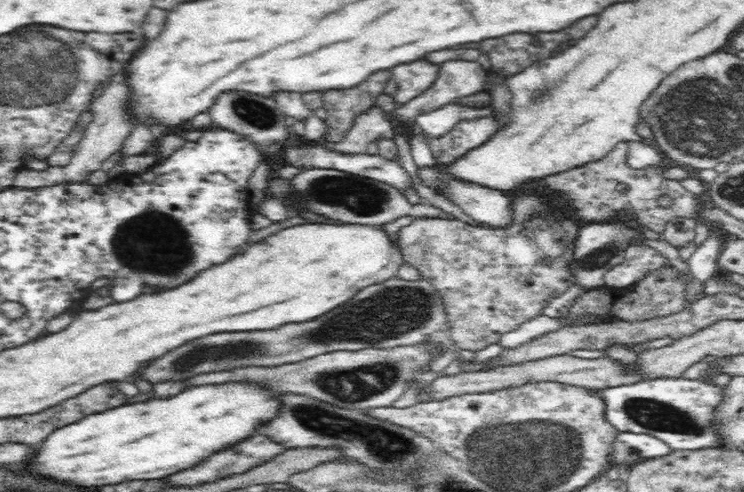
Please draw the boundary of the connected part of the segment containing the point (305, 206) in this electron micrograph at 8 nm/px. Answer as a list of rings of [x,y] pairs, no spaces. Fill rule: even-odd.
[[[320,168],[303,169],[289,180],[289,199],[281,204],[292,218],[302,216],[302,212],[317,214],[325,220],[337,220],[342,223],[381,225],[394,222],[398,218],[442,218],[442,210],[436,206],[408,203],[404,192],[386,183],[366,177],[354,176],[337,170]]]

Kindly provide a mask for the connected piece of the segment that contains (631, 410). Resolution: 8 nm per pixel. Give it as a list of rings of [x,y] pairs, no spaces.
[[[656,378],[656,380],[642,380],[628,386],[614,386],[596,390],[602,397],[606,397],[606,416],[608,421],[620,432],[634,434],[649,434],[670,445],[673,450],[706,450],[719,448],[724,444],[724,437],[716,431],[716,410],[724,404],[724,389],[720,385],[705,384],[700,379]]]

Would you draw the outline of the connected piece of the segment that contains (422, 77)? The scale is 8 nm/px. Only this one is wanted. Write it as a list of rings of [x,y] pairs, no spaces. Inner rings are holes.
[[[412,62],[406,66],[396,66],[391,70],[390,74],[397,84],[392,104],[406,104],[432,86],[437,77],[438,67]]]

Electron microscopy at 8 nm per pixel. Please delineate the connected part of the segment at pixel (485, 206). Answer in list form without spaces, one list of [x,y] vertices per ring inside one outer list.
[[[418,167],[416,174],[425,186],[439,190],[447,198],[450,197],[452,202],[462,208],[464,213],[478,223],[489,226],[489,228],[510,228],[512,226],[514,207],[512,207],[512,199],[510,199],[509,194],[505,194],[500,190],[483,188],[483,186],[477,184],[469,184],[469,182],[459,182],[459,180],[450,180],[450,184],[447,184],[445,182],[447,176],[439,176],[439,172],[435,170],[435,167]]]

